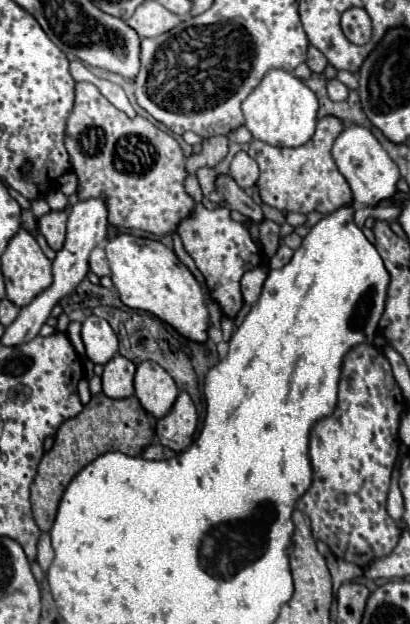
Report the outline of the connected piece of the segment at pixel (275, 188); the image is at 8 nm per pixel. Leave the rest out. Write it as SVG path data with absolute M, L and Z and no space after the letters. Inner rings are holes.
M323 116L317 120L315 136L299 148L281 148L253 140L249 144L249 156L259 164L261 170L257 190L263 204L269 204L277 210L303 214L315 210L321 214L331 214L335 212L335 208L343 208L343 204L353 204L351 188L343 174L337 170L337 164L331 156L331 146L339 132L343 132L343 128L343 120L335 116Z

